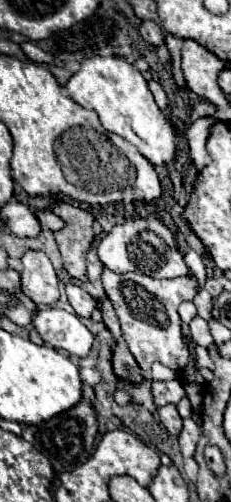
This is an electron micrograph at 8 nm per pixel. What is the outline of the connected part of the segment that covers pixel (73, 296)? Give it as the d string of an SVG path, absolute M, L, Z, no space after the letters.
M69 283L67 285L67 297L69 297L69 303L71 303L71 307L75 309L75 313L79 317L91 317L97 303L85 289L81 289L79 285Z

